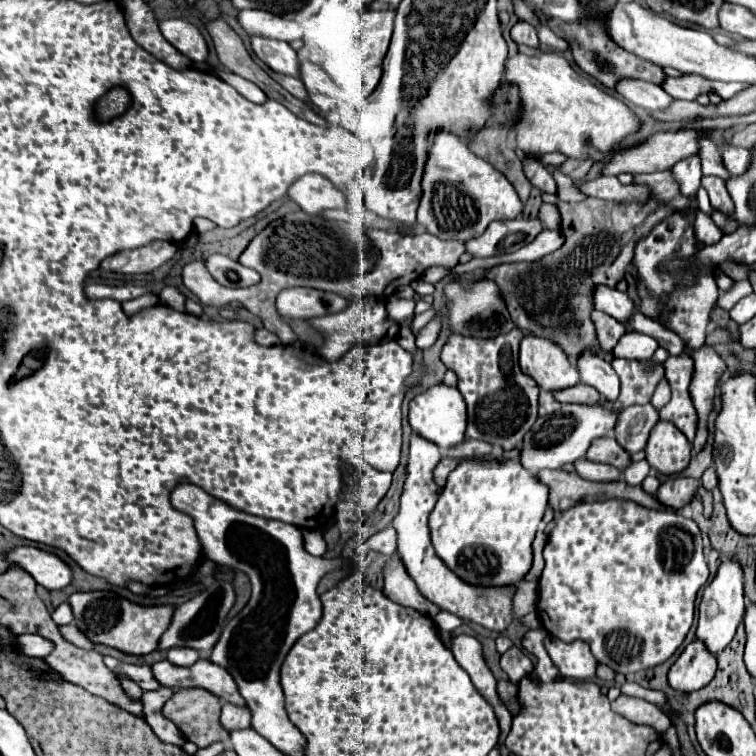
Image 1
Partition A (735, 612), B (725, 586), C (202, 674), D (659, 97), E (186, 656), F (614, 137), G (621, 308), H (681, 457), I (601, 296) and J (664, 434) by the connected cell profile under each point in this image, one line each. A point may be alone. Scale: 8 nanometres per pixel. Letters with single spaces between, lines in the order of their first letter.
A B
C
D
E
F
G I
H J

